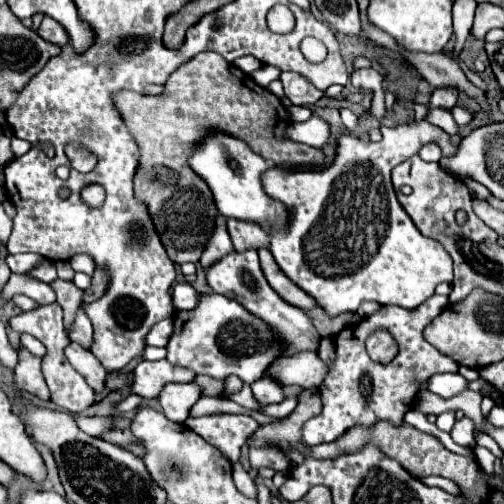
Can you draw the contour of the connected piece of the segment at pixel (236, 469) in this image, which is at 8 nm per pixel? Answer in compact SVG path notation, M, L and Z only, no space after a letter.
M237 462L233 466L233 480L235 480L235 486L241 494L249 496L249 498L255 498L257 496L257 490L255 490L255 480L251 478L251 474L247 470L243 470L243 466Z

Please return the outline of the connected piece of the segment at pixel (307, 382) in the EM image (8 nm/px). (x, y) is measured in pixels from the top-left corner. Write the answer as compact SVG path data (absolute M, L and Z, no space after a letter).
M299 352L299 356L283 358L281 362L273 364L273 376L277 376L279 384L283 384L283 386L295 384L301 388L317 388L321 384L321 380L325 378L325 374L327 374L327 366L315 352Z

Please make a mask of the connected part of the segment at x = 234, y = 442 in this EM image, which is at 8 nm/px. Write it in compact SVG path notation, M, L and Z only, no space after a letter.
M225 414L221 416L199 416L199 418L187 418L185 426L197 432L201 438L209 440L215 448L223 452L225 458L229 458L233 464L239 460L241 446L251 438L251 434L261 426L251 416L233 416Z

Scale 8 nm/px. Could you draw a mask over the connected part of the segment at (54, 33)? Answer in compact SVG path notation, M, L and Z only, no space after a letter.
M47 16L43 18L37 34L43 40L47 40L51 44L57 44L57 46L65 46L69 42L69 36L65 36L65 30L61 28L61 24L55 24L55 20L53 18L47 18Z

